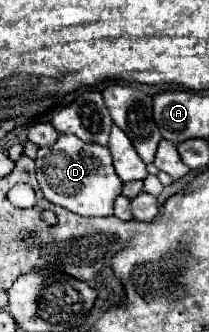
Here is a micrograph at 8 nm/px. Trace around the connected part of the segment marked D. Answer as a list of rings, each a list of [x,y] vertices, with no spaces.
[[[60,134],[52,146],[38,148],[34,158],[36,178],[46,200],[80,216],[112,216],[112,202],[122,190],[116,170],[112,170],[110,150],[96,142],[84,142],[74,134]]]

